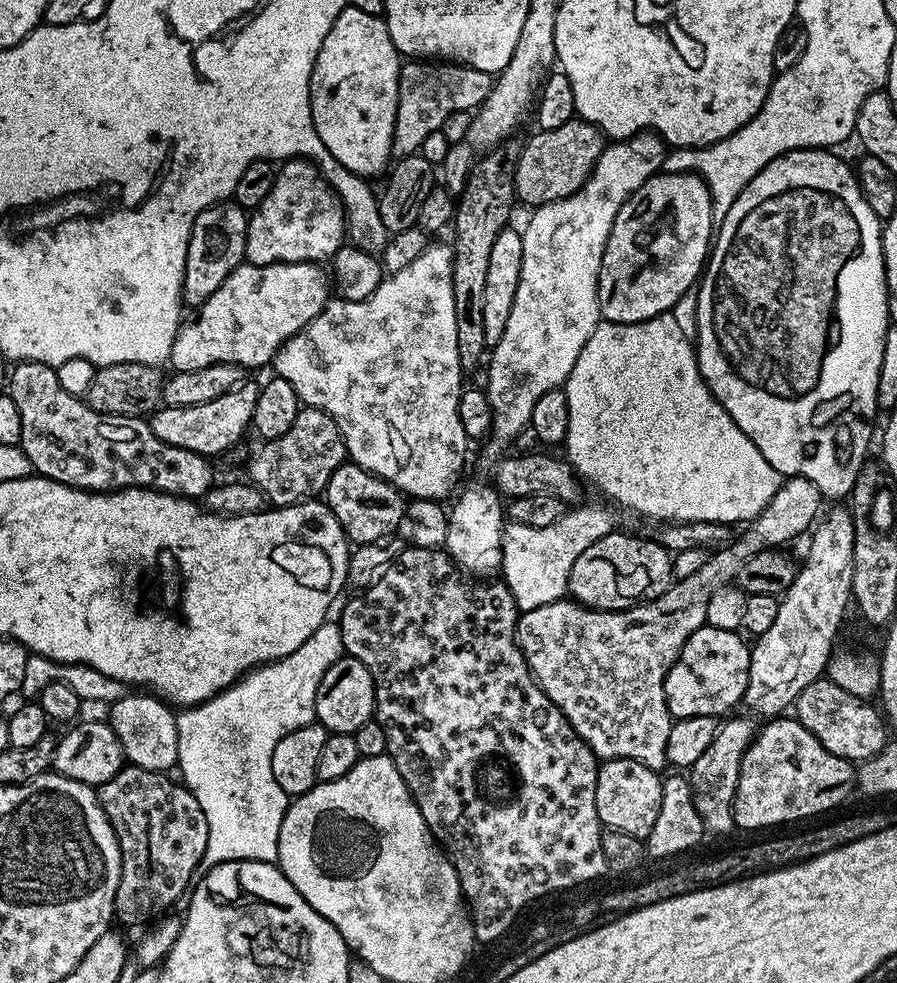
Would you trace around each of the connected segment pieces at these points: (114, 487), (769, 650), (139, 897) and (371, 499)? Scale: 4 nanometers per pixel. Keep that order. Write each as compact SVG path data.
M33 360L17 363L11 369L6 385L7 395L14 398L18 414L22 417L22 438L18 448L23 459L32 463L33 469L47 480L62 482L71 488L83 488L85 492L115 492L122 488L153 488L156 492L168 492L172 496L202 498L213 487L212 464L207 456L170 446L154 434L151 423L139 416L111 416L91 408L81 397L62 390L56 368Z
M834 508L811 533L812 544L806 560L787 591L779 599L774 625L755 639L751 647L750 678L741 703L751 717L769 720L780 715L812 682L827 671L846 610L851 605L853 588L853 550L855 520L847 508Z
M125 766L117 776L110 778L98 788L100 805L118 838L120 847L120 881L116 891L114 916L124 924L147 925L153 918L167 913L171 909L168 907L180 895L183 897L189 891L200 868L202 854L206 850L206 814L202 814L202 806L198 806L198 798L194 798L190 789L184 787L183 783L176 781L175 784L170 777L171 775L163 772Z
M345 462L338 470L334 470L326 489L326 503L330 511L338 518L345 536L353 545L374 542L383 536L393 535L399 529L396 527L399 526L400 519L403 521L406 516L406 500L399 488L351 462Z

